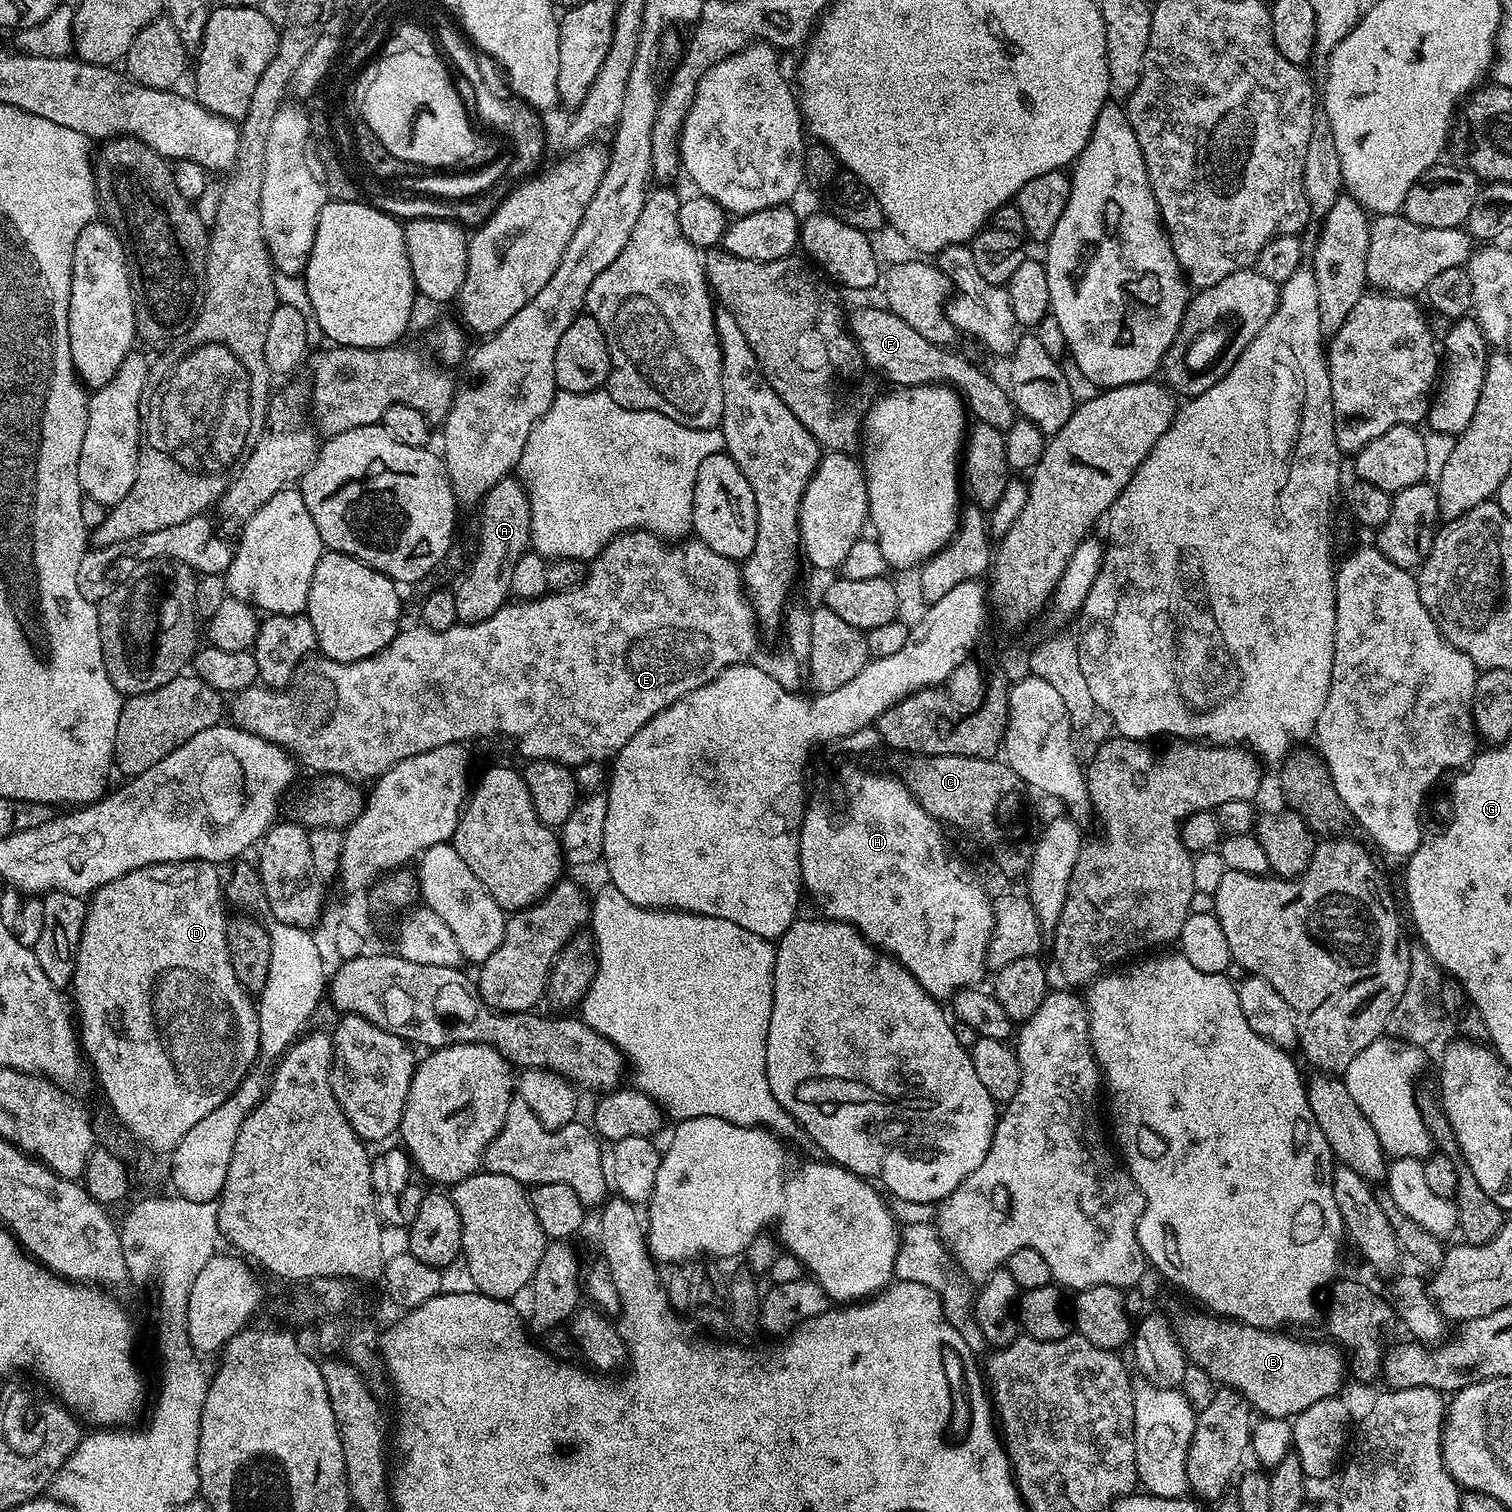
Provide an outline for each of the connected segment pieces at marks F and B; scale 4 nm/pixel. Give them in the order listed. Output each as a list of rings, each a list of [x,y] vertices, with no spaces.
[[[887,307],[881,308],[860,308],[853,316],[849,315],[846,320],[846,327],[852,333],[860,351],[864,353],[864,362],[869,369],[877,368],[880,372],[885,372],[896,386],[911,386],[913,384],[946,384],[956,389],[960,393],[967,411],[976,415],[977,421],[989,424],[1001,430],[1007,430],[1018,419],[1015,404],[1007,387],[1004,388],[988,372],[983,372],[976,364],[971,364],[964,356],[959,356],[953,349],[948,346],[941,346],[930,343],[914,326],[902,322]]]
[[[1204,1310],[1196,1311],[1200,1312],[1188,1312],[1174,1324],[1185,1356],[1206,1370],[1217,1385],[1232,1389],[1261,1417],[1269,1420],[1295,1418],[1308,1406],[1340,1392],[1344,1372],[1346,1376],[1346,1356],[1335,1343],[1311,1344],[1308,1340],[1283,1336],[1285,1333],[1280,1330],[1252,1328]]]

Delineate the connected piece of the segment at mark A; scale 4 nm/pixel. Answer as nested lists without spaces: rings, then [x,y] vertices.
[[[509,474],[496,483],[486,493],[479,508],[478,550],[466,576],[454,590],[455,614],[459,623],[484,621],[507,603],[511,595],[510,581],[514,565],[531,545],[528,491],[515,475]]]

